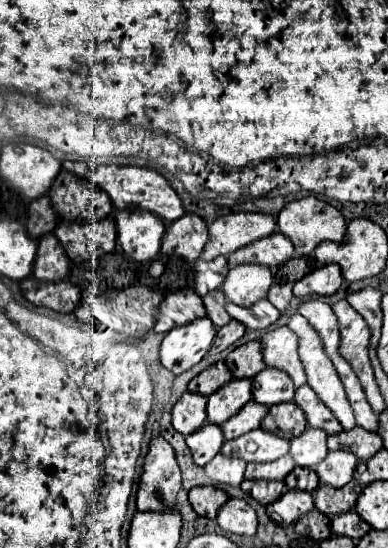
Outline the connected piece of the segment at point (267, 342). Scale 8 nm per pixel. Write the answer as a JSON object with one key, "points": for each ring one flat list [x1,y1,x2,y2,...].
{"points":[[278,327,262,337,262,355,268,367,286,371,296,387,306,383,304,367,298,359,298,337,288,327]]}

